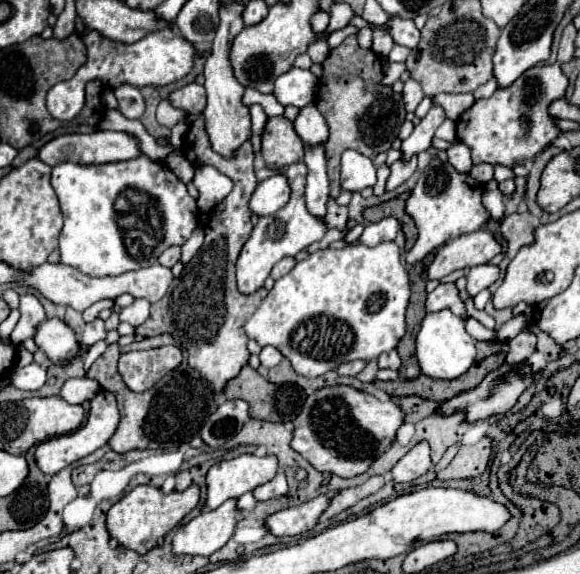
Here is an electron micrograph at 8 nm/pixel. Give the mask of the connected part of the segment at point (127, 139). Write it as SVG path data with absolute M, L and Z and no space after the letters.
M95 131L89 135L61 135L53 141L49 141L41 151L39 159L47 163L49 167L55 167L59 163L71 161L71 163L83 163L83 165L99 165L99 163L115 163L115 161L127 161L139 157L139 141L137 137L129 133L119 131Z

